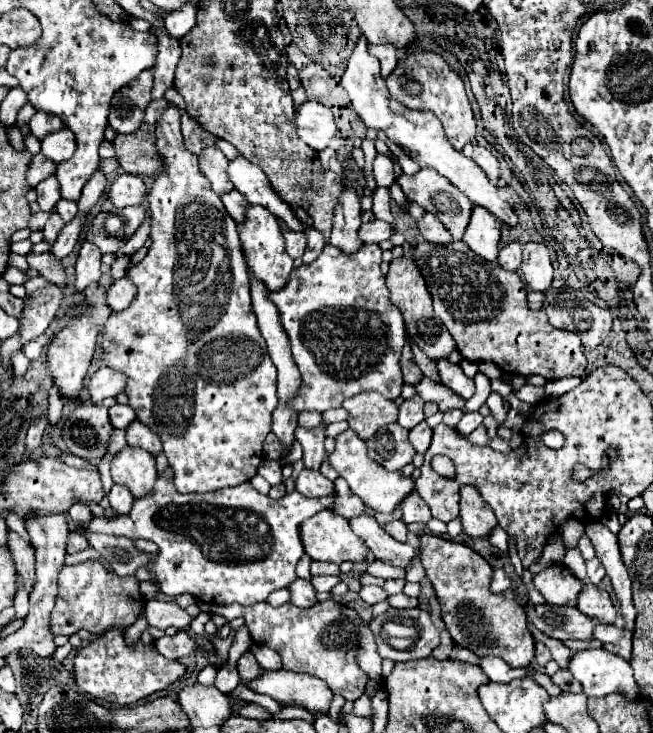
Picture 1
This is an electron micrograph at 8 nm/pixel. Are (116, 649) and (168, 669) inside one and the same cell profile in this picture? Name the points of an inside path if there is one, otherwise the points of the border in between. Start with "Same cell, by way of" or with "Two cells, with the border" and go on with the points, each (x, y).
Same cell, by way of (141, 666)

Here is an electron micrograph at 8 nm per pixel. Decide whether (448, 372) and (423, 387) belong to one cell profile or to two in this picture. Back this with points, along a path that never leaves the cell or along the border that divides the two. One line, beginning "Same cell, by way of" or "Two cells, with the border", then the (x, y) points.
Two cells, with the border (439, 381), (444, 386), (450, 388), (450, 390), (454, 390), (456, 394), (459, 394), (459, 397), (465, 398), (466, 400)

